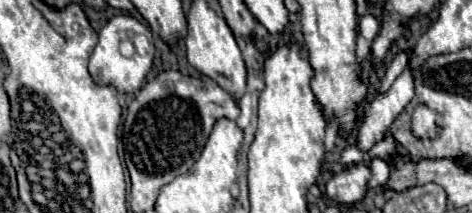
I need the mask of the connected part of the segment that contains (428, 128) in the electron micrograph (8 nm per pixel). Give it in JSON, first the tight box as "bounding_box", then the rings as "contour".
{"bounding_box":[413,106,437,138],"contour":[[[419,106],[413,112],[413,134],[417,134],[419,138],[435,138],[437,136],[437,114],[433,114],[433,110],[429,110],[427,106]]]}

